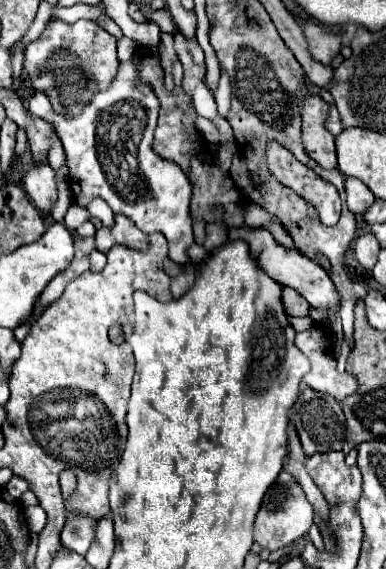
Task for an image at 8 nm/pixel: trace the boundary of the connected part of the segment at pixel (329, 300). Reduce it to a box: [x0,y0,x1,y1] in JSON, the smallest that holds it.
[230,228,340,316]

